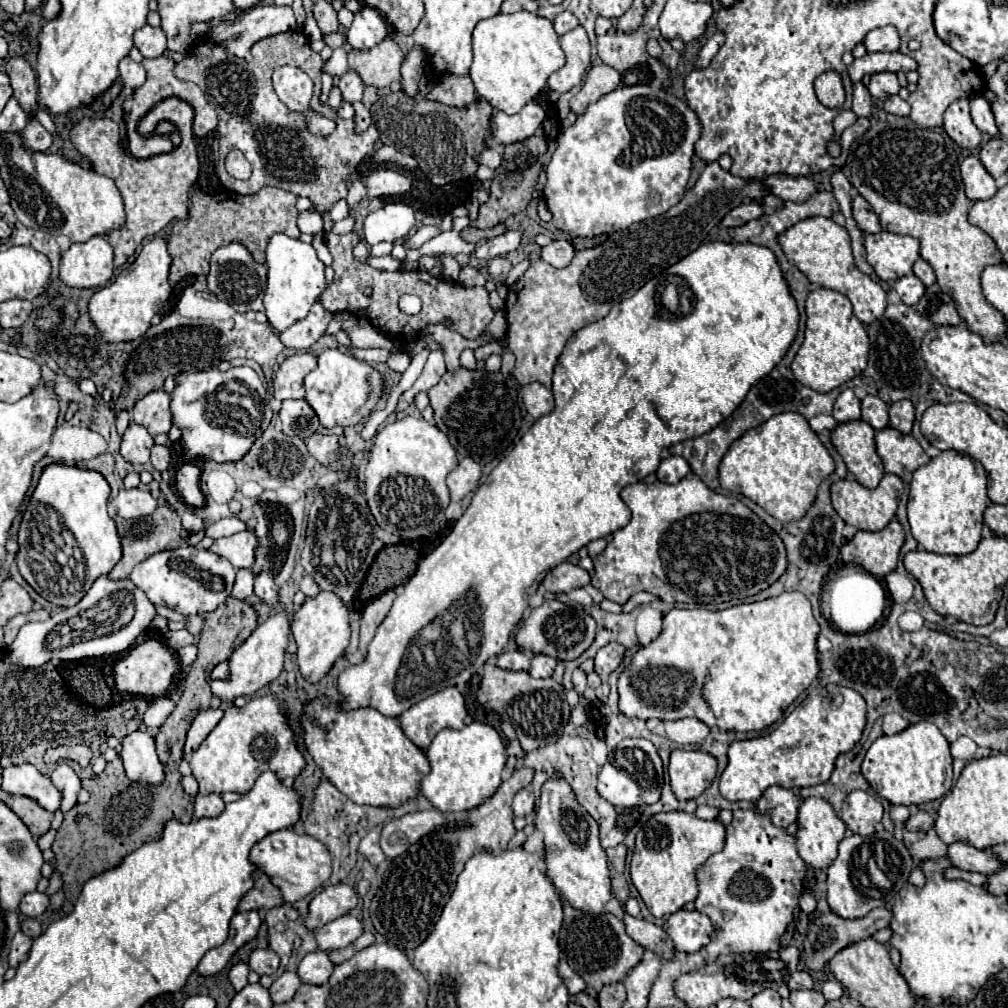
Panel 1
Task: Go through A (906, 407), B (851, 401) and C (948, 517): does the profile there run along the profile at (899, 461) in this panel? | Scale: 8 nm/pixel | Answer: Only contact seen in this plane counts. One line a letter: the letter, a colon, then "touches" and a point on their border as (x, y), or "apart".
A: touches (898, 430)
B: apart
C: touches (920, 466)

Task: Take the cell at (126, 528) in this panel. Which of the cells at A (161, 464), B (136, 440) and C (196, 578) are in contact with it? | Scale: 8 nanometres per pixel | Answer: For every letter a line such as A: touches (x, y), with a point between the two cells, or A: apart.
A: apart
B: apart
C: touches (153, 554)

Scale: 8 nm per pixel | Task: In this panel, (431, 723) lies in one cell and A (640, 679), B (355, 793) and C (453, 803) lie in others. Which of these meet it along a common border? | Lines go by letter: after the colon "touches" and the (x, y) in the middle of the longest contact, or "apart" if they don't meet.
A: apart
B: touches (409, 738)
C: touches (441, 730)

